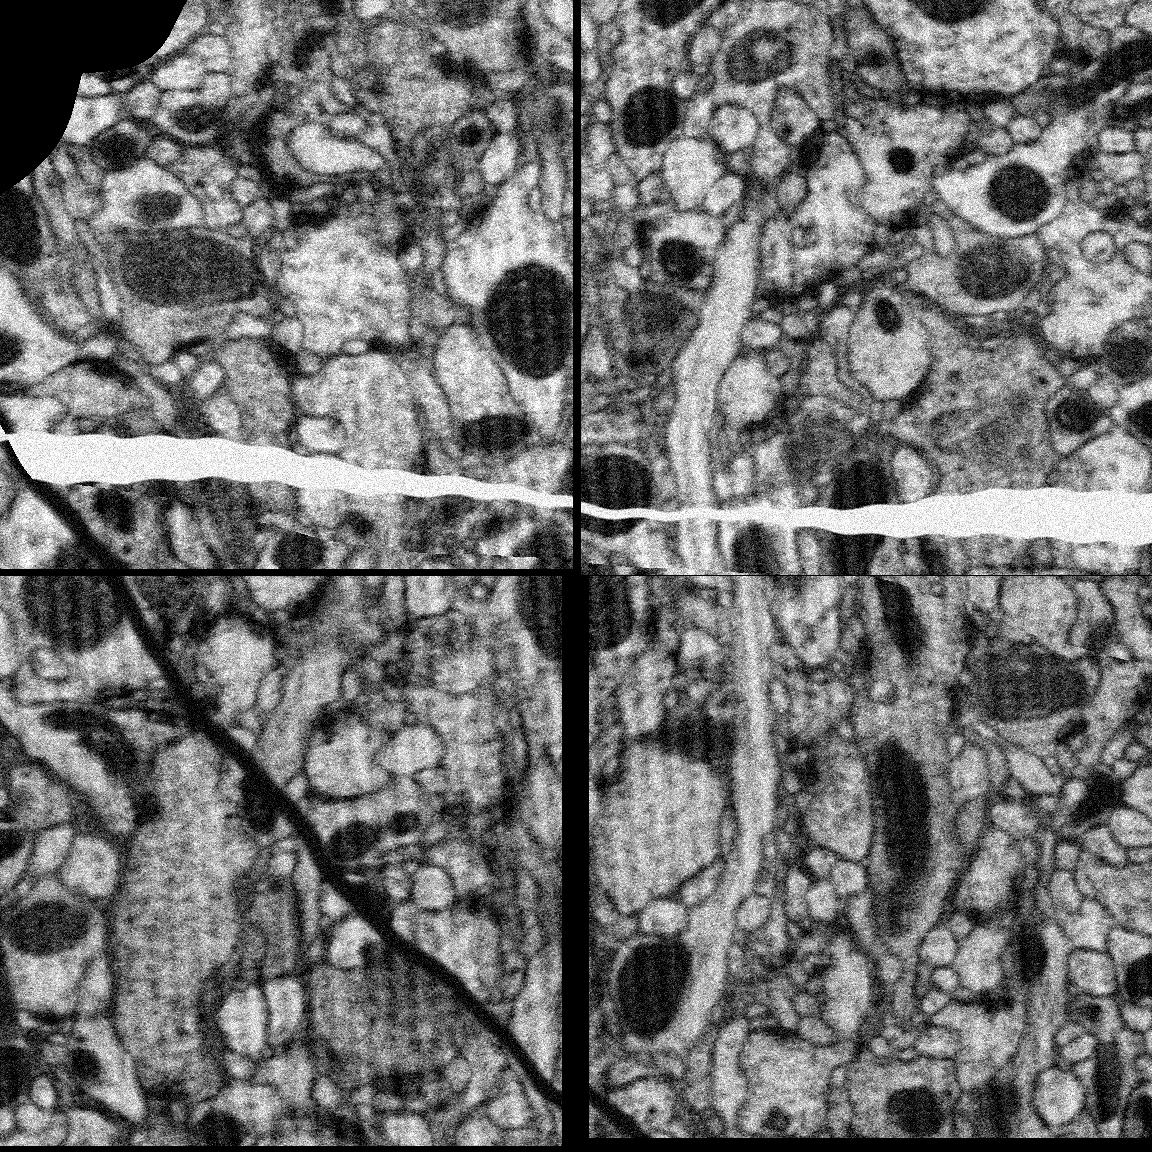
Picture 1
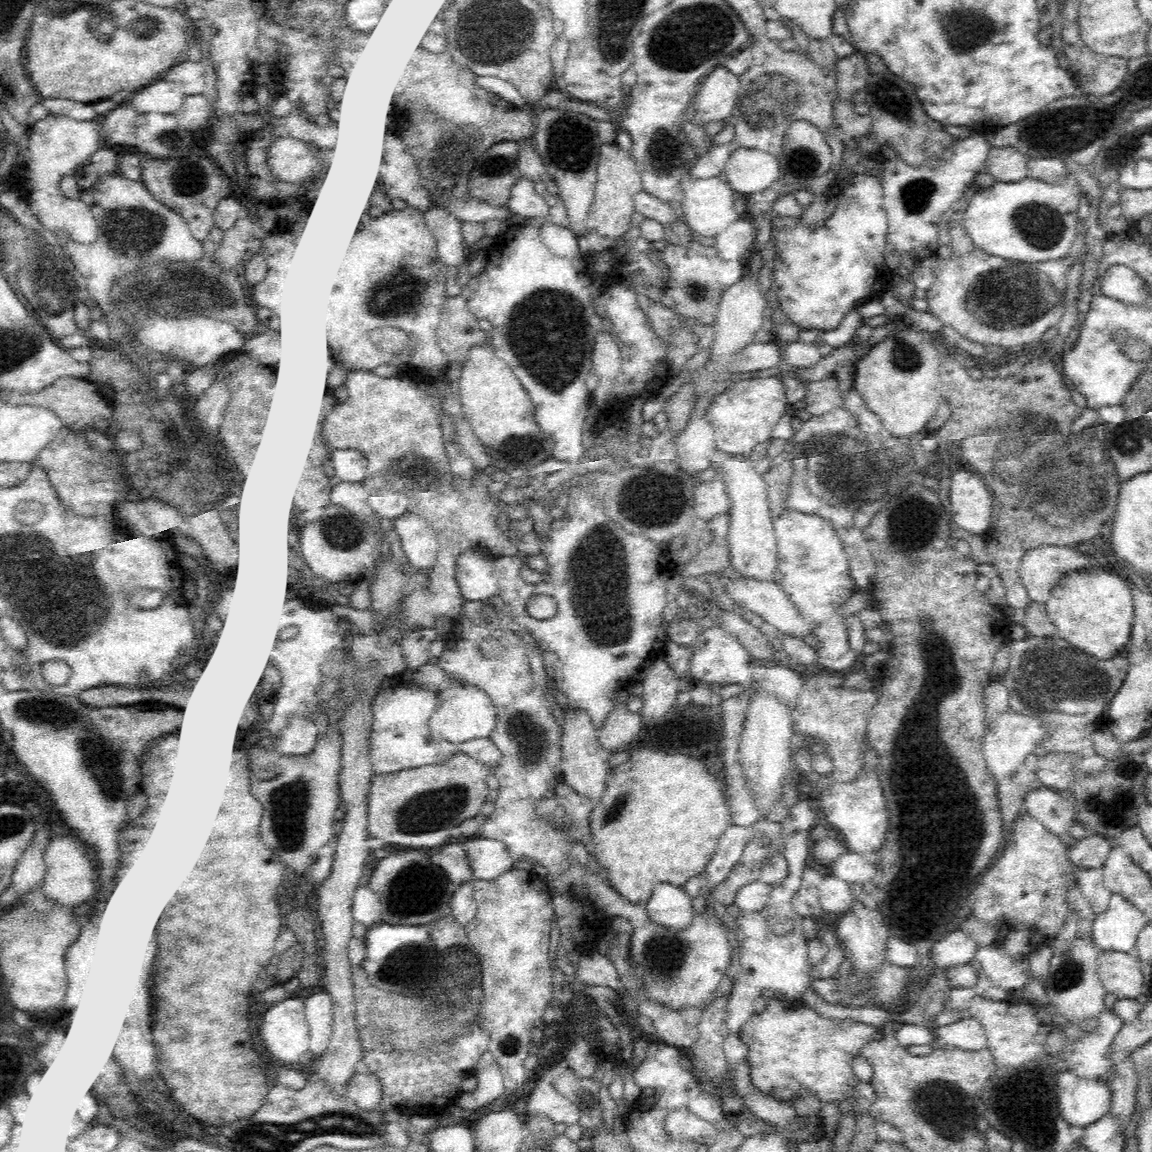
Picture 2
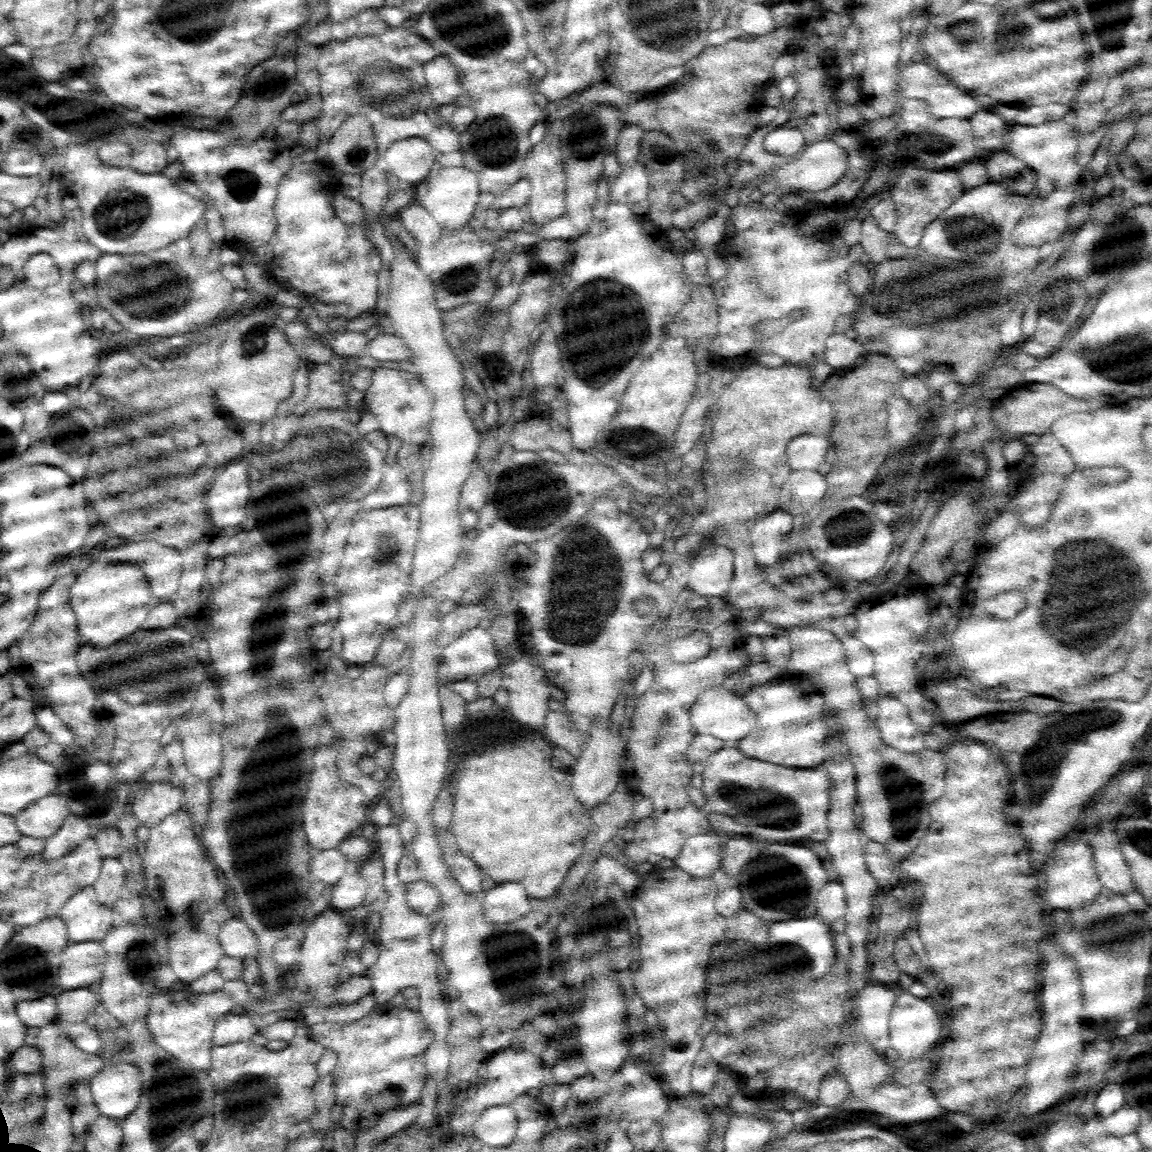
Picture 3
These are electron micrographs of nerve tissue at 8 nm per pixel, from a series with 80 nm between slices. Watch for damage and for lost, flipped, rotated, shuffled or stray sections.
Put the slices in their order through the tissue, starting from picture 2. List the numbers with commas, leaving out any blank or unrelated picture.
2, 3, 1

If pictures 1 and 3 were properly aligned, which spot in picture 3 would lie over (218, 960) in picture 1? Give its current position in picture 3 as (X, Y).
(942, 967)

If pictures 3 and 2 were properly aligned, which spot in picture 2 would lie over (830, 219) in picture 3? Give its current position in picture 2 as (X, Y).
(281, 215)

